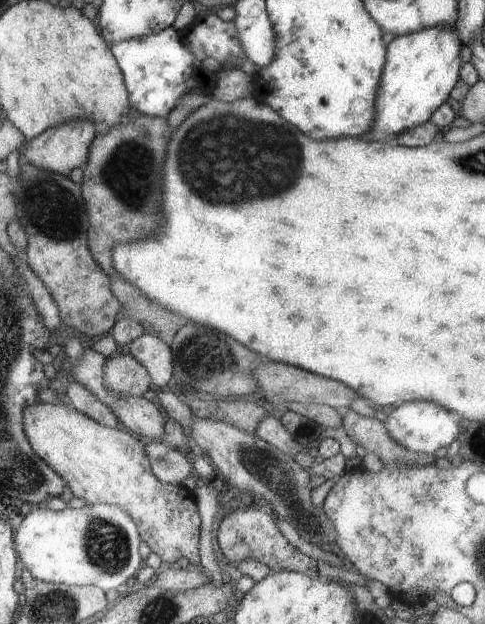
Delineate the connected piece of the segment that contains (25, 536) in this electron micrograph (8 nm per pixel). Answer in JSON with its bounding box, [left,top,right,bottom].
[17,504,141,592]

